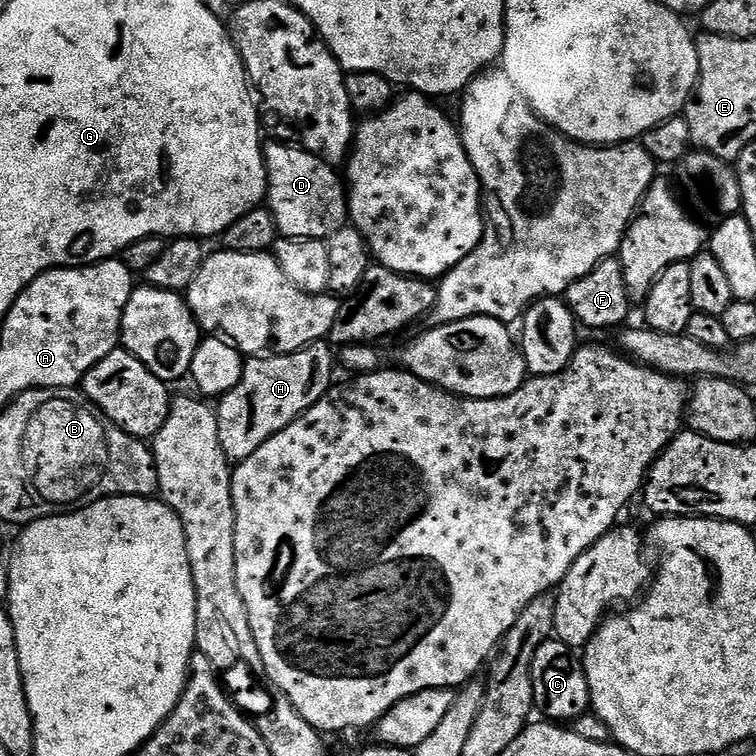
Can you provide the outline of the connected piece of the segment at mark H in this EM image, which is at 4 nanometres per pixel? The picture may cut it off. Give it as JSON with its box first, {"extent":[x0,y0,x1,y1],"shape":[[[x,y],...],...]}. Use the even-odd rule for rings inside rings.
{"extent":[215,342,334,462],"shape":[[[317,342],[301,348],[299,352],[261,354],[245,363],[238,386],[219,397],[220,408],[215,409],[218,438],[229,461],[239,462],[250,458],[250,454],[254,454],[262,442],[290,426],[290,422],[294,422],[325,396],[334,384],[334,352],[331,350],[327,343]]]}

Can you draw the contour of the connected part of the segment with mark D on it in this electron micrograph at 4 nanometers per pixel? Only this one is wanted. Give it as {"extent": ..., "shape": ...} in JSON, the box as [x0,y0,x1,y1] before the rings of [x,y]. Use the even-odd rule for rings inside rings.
{"extent":[264,142,349,241],"shape":[[[287,142],[265,143],[264,166],[268,171],[266,207],[280,236],[327,241],[332,233],[349,223],[346,188],[336,181],[327,160]]]}

